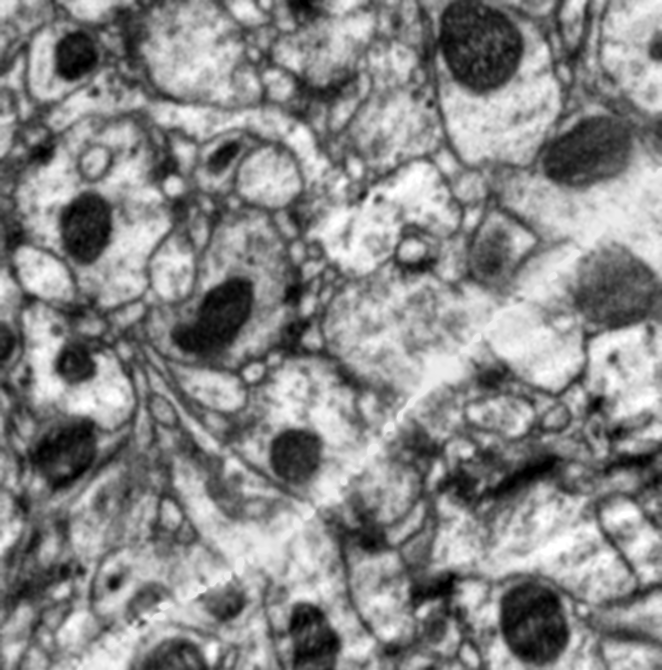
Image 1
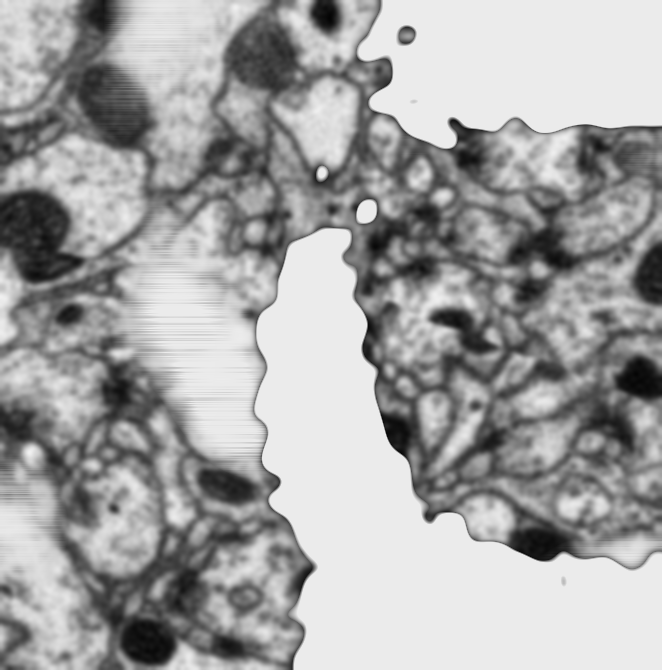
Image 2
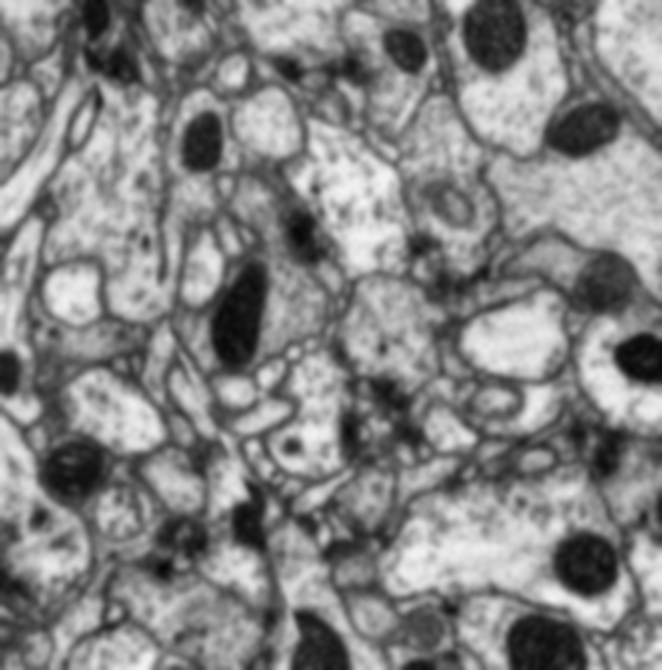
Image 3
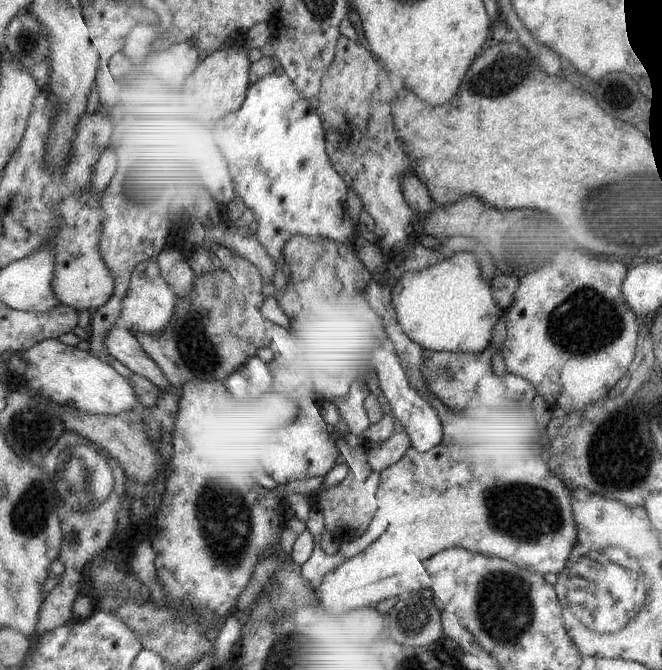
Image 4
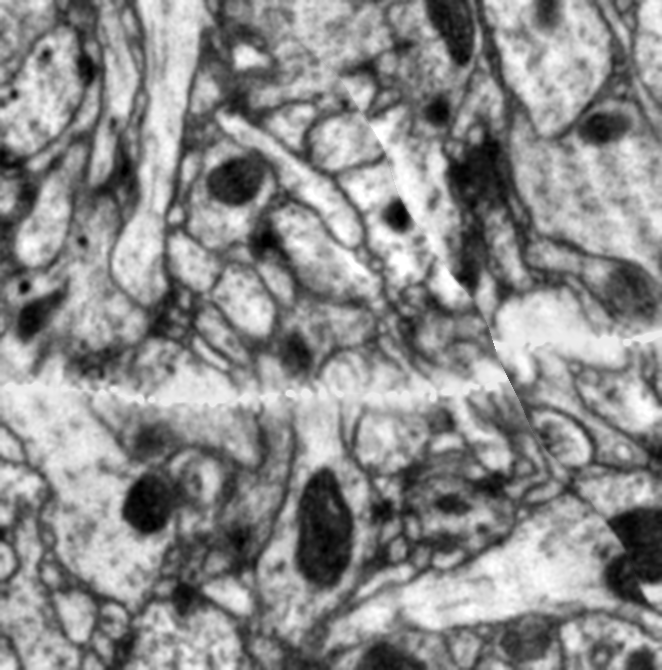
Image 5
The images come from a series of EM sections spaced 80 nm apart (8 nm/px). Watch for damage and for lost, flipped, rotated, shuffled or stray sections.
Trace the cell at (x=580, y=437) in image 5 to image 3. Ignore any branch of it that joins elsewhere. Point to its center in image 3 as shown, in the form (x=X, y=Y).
(x=446, y=433)

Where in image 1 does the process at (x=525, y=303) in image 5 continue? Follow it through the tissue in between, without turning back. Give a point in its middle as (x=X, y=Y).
(x=525, y=341)

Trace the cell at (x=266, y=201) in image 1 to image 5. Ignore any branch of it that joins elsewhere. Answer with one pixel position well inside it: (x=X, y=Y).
(x=357, y=137)

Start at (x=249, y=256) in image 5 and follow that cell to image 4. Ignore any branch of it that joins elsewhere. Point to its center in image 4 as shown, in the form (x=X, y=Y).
(x=34, y=207)

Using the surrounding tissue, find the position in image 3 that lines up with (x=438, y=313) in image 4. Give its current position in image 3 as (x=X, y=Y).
(x=499, y=342)

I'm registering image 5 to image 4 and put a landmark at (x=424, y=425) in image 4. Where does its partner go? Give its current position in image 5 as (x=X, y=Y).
(x=566, y=439)

